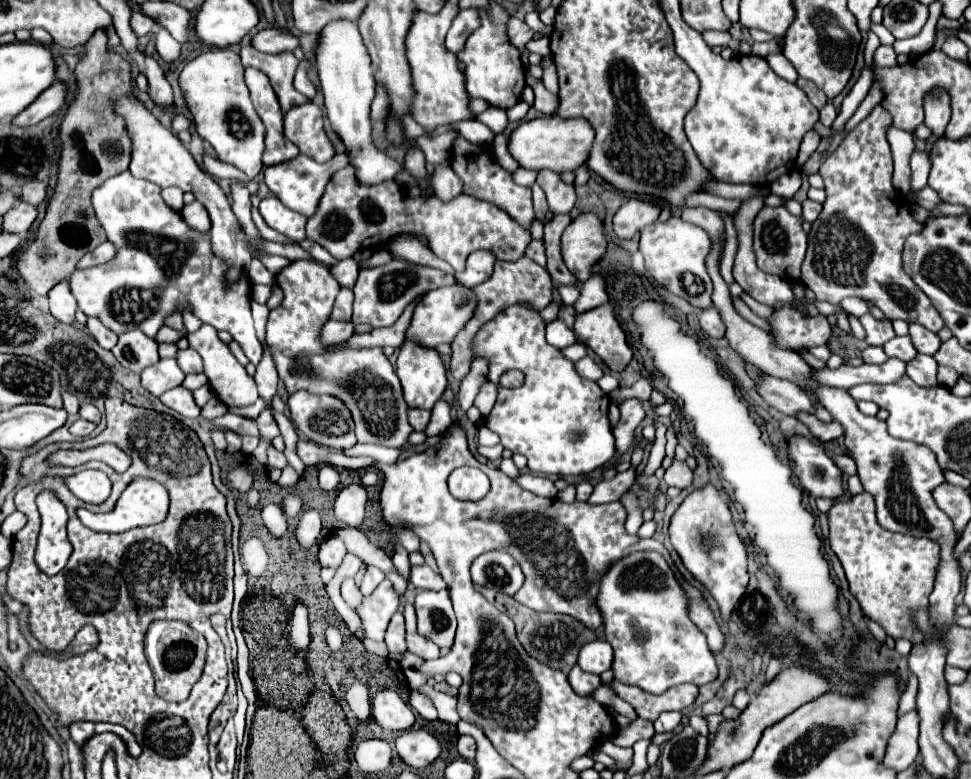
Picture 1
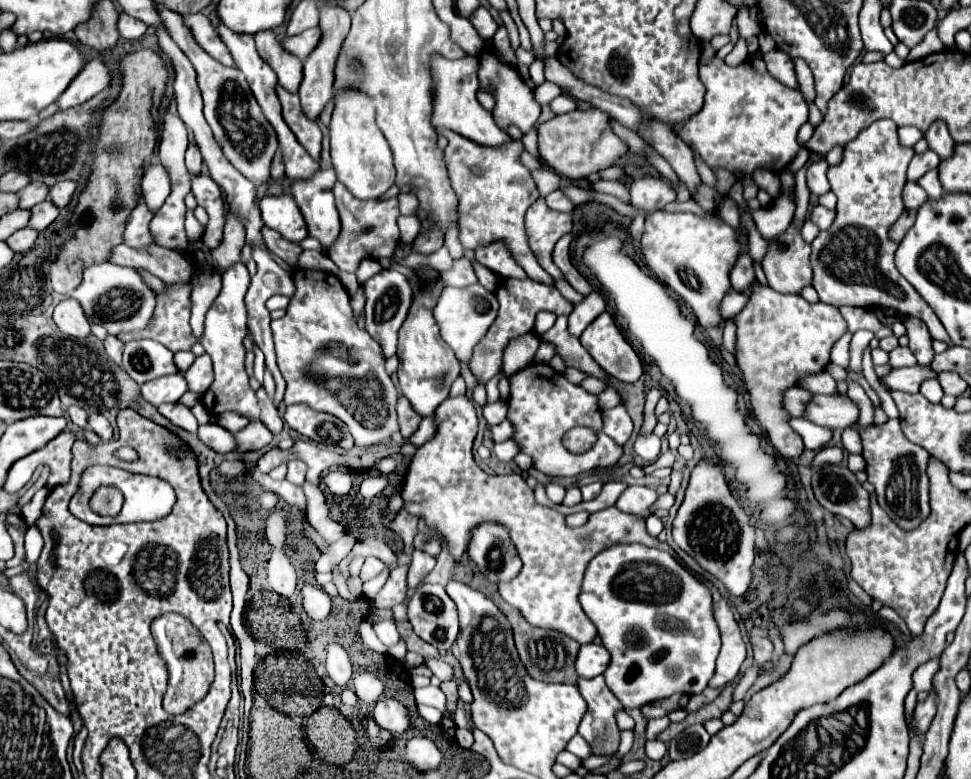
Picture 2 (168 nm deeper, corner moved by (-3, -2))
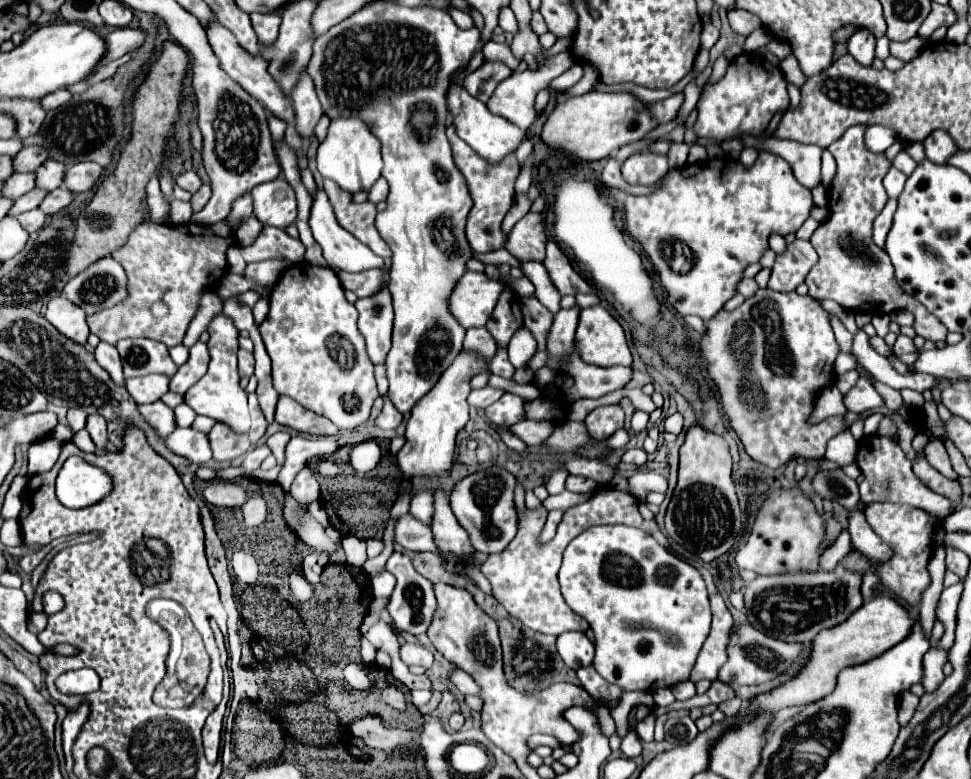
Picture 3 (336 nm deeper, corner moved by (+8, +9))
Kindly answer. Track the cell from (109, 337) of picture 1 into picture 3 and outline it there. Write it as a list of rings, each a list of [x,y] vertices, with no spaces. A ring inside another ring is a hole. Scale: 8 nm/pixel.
[[[100,343],[96,347],[96,361],[102,369],[106,369],[112,377],[112,381],[116,381],[116,385],[124,387],[124,373],[122,373],[122,363],[120,363],[120,355],[116,351],[116,347],[108,345],[108,343]]]

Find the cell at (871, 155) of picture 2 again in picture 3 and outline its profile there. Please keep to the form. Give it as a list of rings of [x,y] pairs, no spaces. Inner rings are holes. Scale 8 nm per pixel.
[[[854,125],[828,147],[836,159],[838,173],[830,187],[830,217],[810,239],[820,259],[806,275],[806,285],[810,289],[808,295],[814,299],[834,299],[840,307],[854,313],[892,313],[906,309],[914,315],[914,329],[920,337],[934,343],[944,341],[948,329],[932,317],[920,301],[902,291],[896,283],[888,253],[872,241],[872,223],[888,201],[882,179],[888,173],[890,163],[884,155],[870,153],[864,147],[864,131],[866,125]]]

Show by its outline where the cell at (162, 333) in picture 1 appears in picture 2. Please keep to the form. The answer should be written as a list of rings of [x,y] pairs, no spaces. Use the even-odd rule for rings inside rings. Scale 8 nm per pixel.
[[[173,284],[163,294],[157,294],[157,308],[149,322],[149,326],[141,332],[119,334],[123,342],[135,338],[151,338],[161,342],[171,352],[189,350],[195,344],[195,336],[189,326],[191,312],[191,286],[189,284]]]

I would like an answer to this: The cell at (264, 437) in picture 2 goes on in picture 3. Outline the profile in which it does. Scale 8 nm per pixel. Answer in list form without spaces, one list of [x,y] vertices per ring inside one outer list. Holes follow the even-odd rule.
[[[216,423],[210,429],[208,441],[210,441],[212,453],[214,453],[214,461],[218,461],[218,463],[238,459],[252,447],[248,441],[248,435],[238,435],[232,429],[228,429],[228,425],[224,425],[224,423]]]

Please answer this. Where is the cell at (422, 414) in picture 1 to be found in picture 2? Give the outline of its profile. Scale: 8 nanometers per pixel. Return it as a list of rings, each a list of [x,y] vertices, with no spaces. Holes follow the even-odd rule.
[[[399,396],[399,402],[397,402],[397,414],[399,414],[399,426],[401,426],[401,434],[403,438],[409,438],[417,428],[419,428],[419,422],[423,420],[413,408],[411,404]]]

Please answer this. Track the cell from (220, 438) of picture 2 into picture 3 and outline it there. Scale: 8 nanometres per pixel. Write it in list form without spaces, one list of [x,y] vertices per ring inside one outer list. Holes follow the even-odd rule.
[[[176,429],[172,435],[166,437],[164,445],[180,455],[186,457],[190,463],[196,465],[206,465],[212,461],[212,451],[208,445],[208,437],[204,433],[198,433],[194,429]]]

